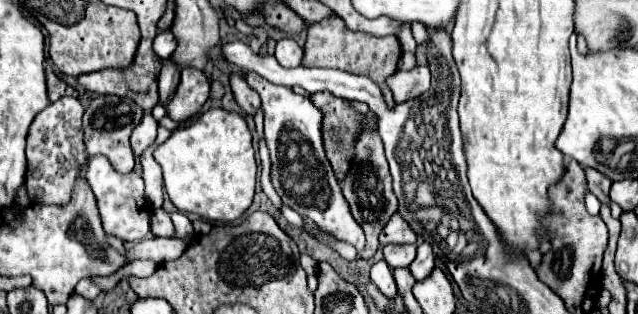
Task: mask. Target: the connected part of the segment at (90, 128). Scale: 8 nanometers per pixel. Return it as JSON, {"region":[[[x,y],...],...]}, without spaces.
{"region":[[[115,95],[95,97],[91,101],[91,105],[85,109],[85,115],[83,115],[85,147],[87,147],[89,157],[103,155],[111,161],[115,171],[119,171],[119,173],[133,171],[135,159],[133,159],[133,153],[131,153],[129,137],[131,137],[131,131],[139,125],[141,119],[143,119],[143,109],[139,109],[139,105],[127,101],[127,97],[115,97]]]}

